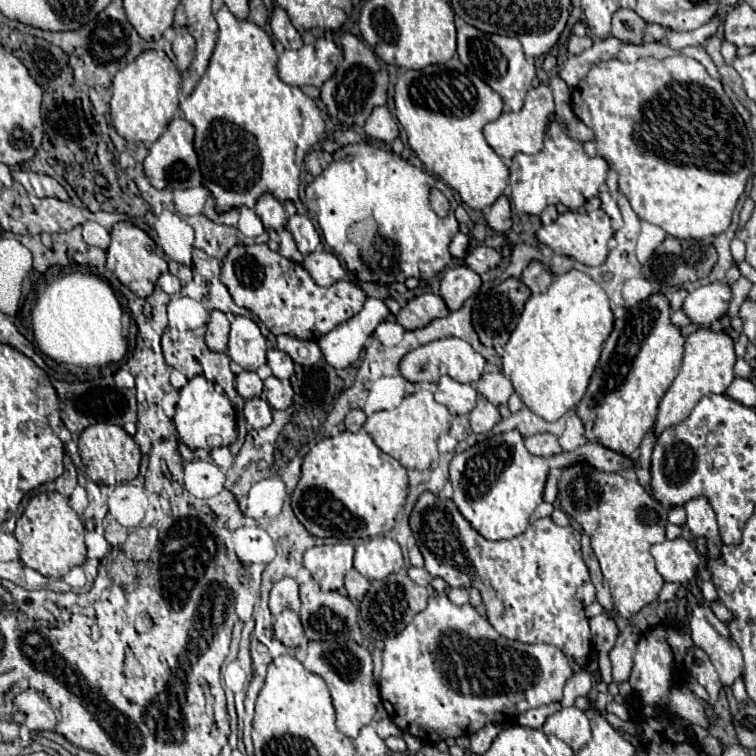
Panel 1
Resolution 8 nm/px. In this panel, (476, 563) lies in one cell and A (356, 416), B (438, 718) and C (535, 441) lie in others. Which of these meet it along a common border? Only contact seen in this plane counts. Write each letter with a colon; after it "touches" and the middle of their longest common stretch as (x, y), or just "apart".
A: apart
B: touches (524, 642)
C: apart

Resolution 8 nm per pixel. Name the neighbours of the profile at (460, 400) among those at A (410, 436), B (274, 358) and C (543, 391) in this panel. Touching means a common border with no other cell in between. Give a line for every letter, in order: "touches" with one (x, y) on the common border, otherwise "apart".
A: touches (442, 404)
B: apart
C: apart

